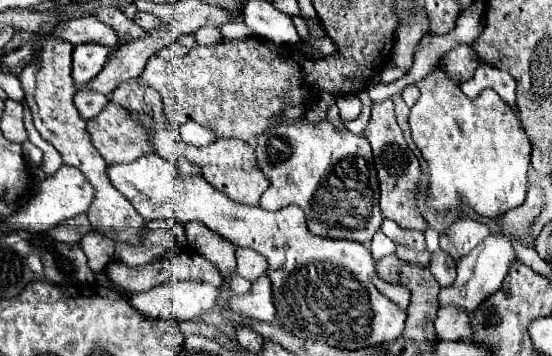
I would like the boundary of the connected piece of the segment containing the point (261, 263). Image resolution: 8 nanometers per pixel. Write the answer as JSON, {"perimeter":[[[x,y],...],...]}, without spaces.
{"perimeter":[[[237,246],[235,256],[237,262],[235,274],[249,282],[255,282],[259,276],[265,276],[269,270],[267,260],[251,248]]]}

